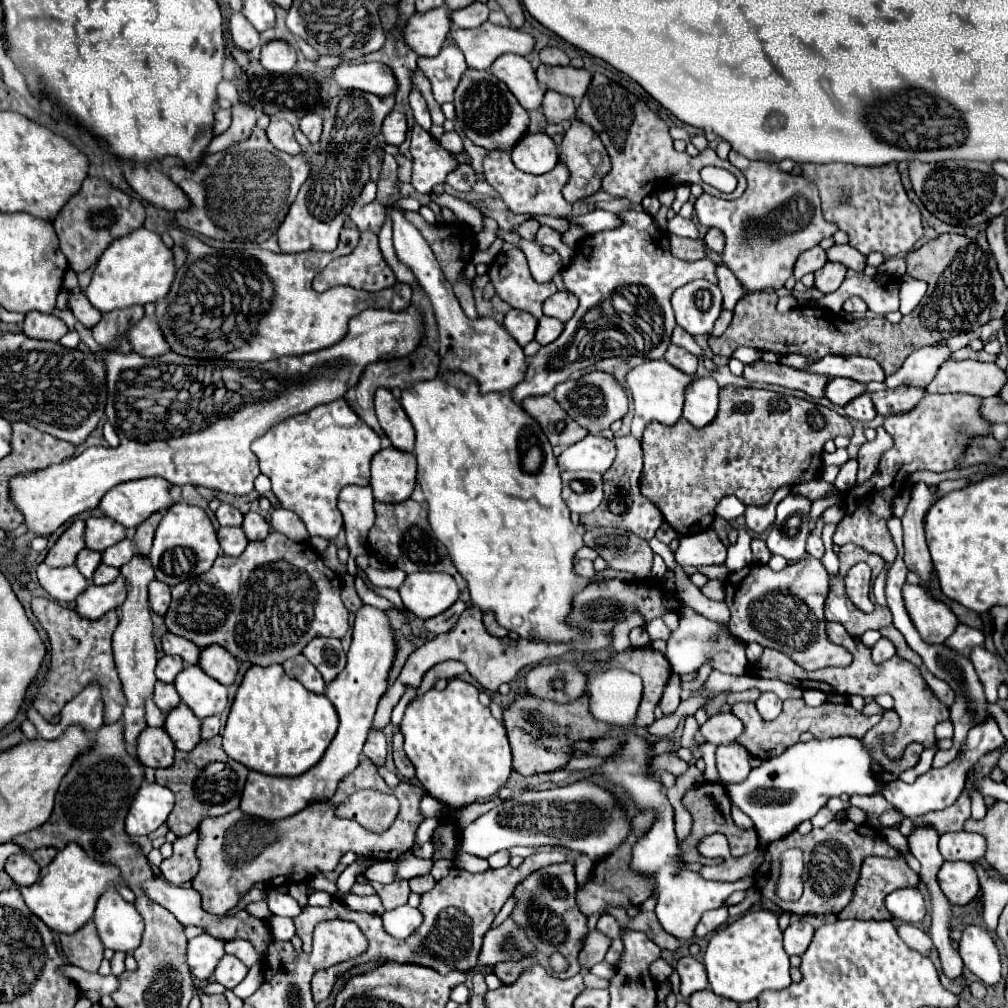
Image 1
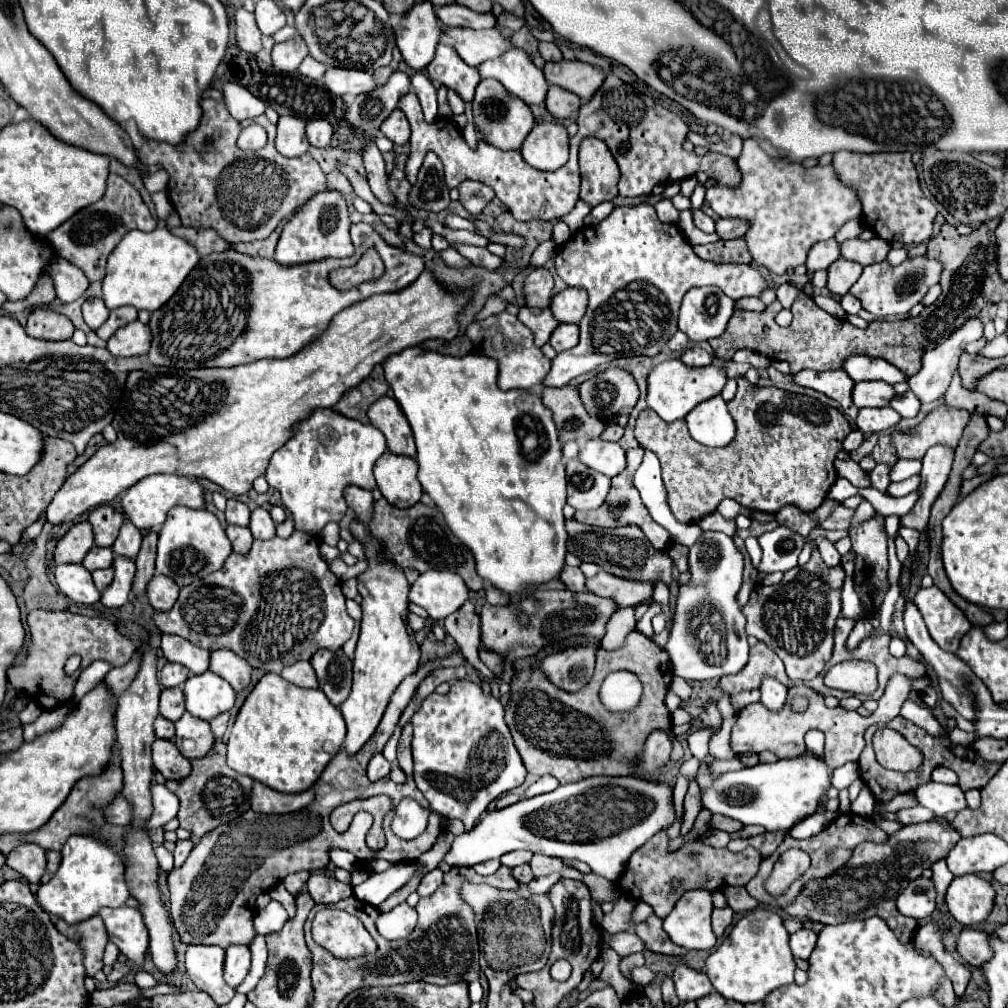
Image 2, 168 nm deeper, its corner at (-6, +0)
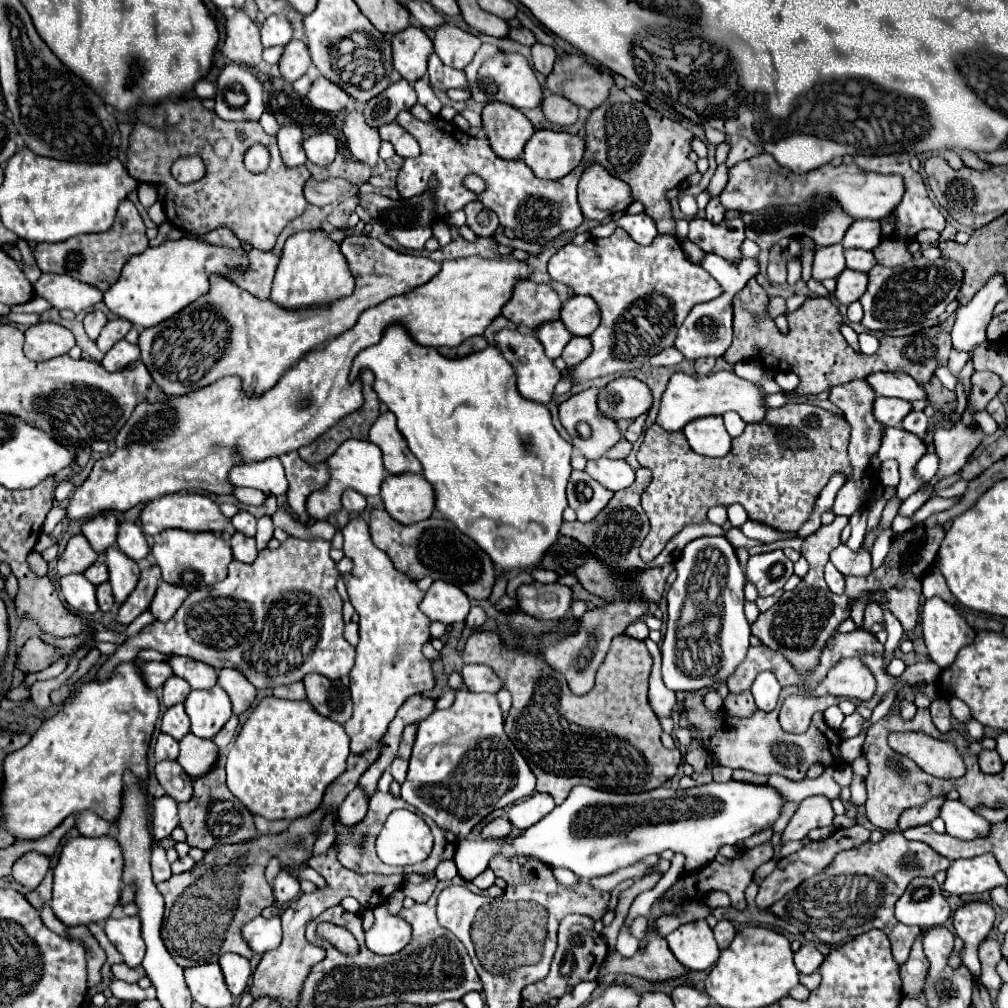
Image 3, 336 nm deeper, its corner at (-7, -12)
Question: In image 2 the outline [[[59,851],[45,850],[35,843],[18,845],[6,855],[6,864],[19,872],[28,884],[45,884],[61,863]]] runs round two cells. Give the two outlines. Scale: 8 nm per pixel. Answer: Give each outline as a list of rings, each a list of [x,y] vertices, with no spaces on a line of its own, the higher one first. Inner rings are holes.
[[[35,843],[18,845],[6,855],[6,864],[19,872],[28,884],[37,884],[46,871],[47,852]]]
[[[48,850],[46,857],[46,871],[45,874],[41,876],[41,884],[48,883],[48,881],[52,879],[53,875],[55,875],[56,871],[58,871],[62,855],[59,851]]]

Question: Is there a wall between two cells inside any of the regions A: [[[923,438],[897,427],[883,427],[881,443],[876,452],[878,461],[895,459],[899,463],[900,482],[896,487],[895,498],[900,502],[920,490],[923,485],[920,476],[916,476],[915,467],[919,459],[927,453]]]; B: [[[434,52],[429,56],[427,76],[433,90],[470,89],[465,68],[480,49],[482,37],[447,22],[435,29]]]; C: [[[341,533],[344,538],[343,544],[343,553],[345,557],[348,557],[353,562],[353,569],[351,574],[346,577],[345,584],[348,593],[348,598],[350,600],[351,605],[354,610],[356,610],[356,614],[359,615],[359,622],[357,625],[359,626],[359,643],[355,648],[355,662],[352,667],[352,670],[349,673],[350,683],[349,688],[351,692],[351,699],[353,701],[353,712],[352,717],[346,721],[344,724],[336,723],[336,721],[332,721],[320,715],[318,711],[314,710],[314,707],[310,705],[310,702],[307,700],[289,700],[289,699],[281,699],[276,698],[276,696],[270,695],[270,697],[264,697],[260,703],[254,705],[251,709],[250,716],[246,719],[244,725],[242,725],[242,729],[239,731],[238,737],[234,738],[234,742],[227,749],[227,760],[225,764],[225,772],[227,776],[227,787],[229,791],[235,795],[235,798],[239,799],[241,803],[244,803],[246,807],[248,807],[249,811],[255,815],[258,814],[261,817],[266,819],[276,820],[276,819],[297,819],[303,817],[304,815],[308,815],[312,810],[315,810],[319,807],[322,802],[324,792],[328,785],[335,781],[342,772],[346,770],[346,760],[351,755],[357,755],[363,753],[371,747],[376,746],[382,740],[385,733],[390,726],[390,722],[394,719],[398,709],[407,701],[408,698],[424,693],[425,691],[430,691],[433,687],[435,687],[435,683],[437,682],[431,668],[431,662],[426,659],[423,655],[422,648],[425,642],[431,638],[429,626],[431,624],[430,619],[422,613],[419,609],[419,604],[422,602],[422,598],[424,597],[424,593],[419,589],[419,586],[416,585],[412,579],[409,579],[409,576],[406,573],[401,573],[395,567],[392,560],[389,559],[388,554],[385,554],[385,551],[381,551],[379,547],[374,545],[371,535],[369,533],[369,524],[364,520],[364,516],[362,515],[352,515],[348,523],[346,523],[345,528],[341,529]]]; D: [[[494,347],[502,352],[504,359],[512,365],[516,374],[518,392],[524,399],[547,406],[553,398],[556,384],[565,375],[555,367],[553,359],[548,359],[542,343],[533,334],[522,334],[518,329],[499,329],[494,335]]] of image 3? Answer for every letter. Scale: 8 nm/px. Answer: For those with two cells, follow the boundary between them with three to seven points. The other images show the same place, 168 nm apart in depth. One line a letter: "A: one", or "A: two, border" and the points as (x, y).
A: one
B: two, border (435, 51), (435, 54), (445, 64), (464, 70)
C: two, border (343, 724), (342, 726), (350, 739), (349, 750), (351, 753)
D: one

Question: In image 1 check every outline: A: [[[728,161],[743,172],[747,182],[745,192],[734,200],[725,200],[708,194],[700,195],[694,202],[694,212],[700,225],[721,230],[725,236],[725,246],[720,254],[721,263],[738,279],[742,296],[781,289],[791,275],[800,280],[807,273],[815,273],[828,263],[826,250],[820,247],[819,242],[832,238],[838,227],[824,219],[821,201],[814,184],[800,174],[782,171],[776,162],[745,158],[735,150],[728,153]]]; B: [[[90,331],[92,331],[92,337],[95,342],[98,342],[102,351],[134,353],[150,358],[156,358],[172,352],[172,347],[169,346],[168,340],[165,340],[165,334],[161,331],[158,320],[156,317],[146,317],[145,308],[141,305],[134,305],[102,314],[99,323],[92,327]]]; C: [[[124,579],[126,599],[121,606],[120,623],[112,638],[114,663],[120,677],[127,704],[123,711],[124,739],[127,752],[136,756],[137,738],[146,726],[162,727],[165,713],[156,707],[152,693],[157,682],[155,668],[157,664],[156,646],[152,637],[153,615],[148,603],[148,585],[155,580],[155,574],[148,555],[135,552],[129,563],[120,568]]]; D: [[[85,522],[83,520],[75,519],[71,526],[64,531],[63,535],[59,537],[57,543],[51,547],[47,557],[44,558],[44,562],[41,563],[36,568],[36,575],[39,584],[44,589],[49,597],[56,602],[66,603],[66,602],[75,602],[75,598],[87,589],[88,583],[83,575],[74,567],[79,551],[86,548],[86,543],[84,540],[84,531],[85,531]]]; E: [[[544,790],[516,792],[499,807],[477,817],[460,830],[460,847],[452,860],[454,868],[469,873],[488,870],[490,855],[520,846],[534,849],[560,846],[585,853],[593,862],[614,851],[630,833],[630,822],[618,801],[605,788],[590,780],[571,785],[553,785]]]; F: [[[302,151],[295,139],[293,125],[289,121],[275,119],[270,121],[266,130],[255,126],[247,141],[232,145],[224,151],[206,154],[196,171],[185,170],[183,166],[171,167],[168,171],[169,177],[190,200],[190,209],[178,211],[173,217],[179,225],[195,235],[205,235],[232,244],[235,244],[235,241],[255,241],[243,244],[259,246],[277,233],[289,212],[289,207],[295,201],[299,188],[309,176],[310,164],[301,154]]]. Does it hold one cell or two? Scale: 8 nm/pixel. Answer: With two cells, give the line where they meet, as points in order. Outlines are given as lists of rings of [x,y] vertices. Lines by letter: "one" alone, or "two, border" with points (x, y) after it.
A: two, border (818, 245), (806, 249), (796, 259), (792, 268), (792, 274)
B: two, border (145, 316), (125, 334), (125, 338), (131, 345), (132, 352)
C: two, border (151, 696), (149, 695), (143, 703), (144, 719), (147, 725)
D: two, border (43, 562), (51, 567), (73, 565)
E: two, border (458, 853), (460, 851), (468, 852), (486, 860)
F: two, border (266, 130), (268, 140), (277, 149), (290, 154), (300, 154)

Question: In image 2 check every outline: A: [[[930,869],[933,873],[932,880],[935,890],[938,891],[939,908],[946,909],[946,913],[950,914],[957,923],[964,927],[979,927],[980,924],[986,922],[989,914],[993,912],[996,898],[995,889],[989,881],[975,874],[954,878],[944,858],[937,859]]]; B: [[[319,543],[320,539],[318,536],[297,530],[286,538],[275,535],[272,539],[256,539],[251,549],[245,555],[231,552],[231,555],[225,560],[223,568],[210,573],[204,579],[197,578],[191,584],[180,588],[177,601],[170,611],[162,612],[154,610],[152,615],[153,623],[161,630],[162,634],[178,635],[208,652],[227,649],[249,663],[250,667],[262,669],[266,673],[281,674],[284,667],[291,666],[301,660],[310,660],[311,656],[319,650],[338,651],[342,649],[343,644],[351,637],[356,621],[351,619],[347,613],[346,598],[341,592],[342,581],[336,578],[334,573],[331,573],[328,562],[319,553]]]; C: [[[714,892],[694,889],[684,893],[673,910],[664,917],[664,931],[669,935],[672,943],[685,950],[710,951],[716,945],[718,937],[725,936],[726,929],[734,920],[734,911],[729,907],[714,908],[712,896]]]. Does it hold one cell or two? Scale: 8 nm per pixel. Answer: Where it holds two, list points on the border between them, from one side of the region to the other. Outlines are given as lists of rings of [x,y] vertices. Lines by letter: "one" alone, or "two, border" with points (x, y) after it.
A: two, border (954, 878), (948, 884), (945, 891), (944, 901), (946, 908)
B: one
C: two, border (713, 907), (711, 911), (711, 927), (716, 938)

